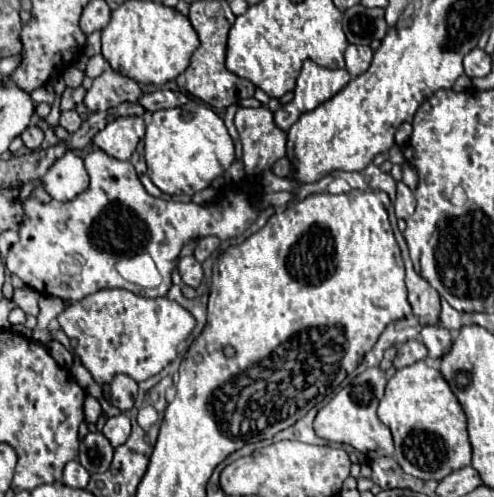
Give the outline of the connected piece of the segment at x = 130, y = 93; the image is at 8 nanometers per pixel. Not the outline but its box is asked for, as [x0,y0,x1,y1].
[83,71,143,111]

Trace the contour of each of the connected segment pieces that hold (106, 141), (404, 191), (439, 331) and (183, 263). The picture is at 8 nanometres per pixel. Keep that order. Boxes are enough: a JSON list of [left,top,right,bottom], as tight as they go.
[[93,117,145,159],[395,183,415,219],[421,325,451,361],[179,255,203,287]]

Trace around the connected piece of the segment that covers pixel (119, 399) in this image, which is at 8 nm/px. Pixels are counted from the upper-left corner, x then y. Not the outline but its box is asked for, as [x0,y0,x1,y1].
[111,375,137,411]

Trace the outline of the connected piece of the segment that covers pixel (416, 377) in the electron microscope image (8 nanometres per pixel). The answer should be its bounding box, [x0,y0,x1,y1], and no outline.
[377,361,471,481]

